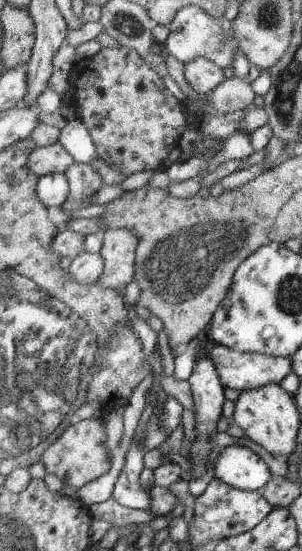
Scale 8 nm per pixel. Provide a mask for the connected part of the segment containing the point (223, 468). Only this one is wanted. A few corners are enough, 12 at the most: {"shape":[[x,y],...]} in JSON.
{"shape":[[246,446],[216,457],[215,477],[232,488],[260,491],[271,476]]}

